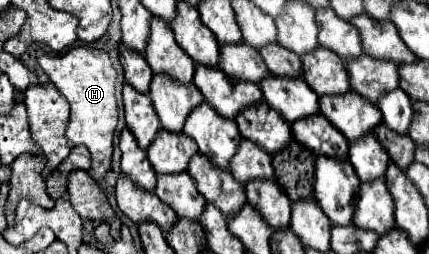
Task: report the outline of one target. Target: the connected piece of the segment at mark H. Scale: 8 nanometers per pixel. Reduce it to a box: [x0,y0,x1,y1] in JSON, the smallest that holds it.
[37,46,117,180]

